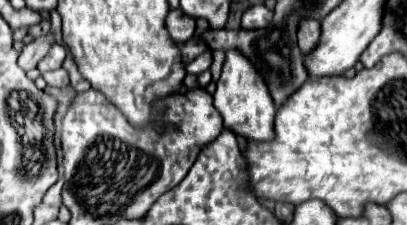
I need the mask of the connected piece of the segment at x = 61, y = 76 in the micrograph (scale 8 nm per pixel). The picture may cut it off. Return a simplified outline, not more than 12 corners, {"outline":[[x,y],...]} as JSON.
{"outline":[[64,68],[46,72],[42,78],[48,86],[66,88],[70,84]]}

